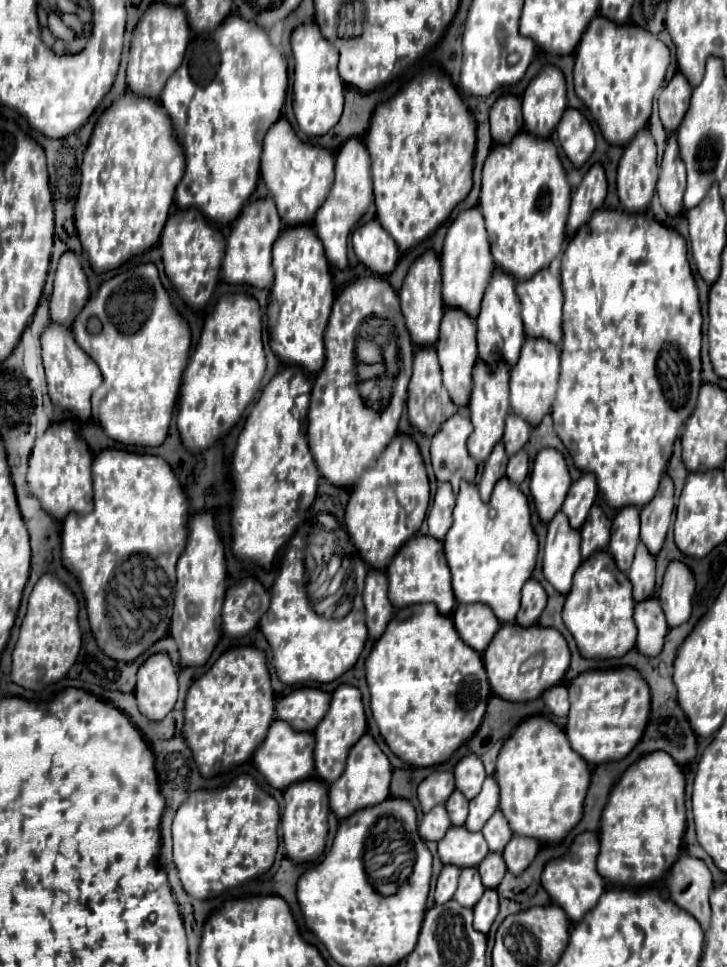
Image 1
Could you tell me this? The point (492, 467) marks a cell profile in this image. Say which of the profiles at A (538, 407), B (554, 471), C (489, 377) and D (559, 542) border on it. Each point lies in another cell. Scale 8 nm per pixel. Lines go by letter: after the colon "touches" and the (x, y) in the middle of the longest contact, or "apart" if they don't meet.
A: apart
B: apart
C: touches (493, 449)
D: apart

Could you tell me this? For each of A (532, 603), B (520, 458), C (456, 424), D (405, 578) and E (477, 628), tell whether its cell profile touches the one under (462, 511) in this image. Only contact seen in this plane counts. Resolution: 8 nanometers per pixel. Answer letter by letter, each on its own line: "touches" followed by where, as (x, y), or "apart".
A: touches (520, 599)
B: touches (510, 481)
C: touches (460, 484)
D: touches (449, 572)
E: touches (484, 605)

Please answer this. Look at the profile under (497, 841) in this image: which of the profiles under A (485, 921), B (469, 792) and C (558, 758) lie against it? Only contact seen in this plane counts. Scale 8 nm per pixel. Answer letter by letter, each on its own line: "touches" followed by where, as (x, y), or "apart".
A: apart
B: apart
C: touches (507, 821)

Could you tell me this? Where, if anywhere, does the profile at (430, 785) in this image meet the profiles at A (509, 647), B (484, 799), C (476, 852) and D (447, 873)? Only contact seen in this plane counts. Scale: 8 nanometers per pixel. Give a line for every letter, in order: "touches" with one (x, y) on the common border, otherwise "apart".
A: apart
B: apart
C: apart
D: apart

